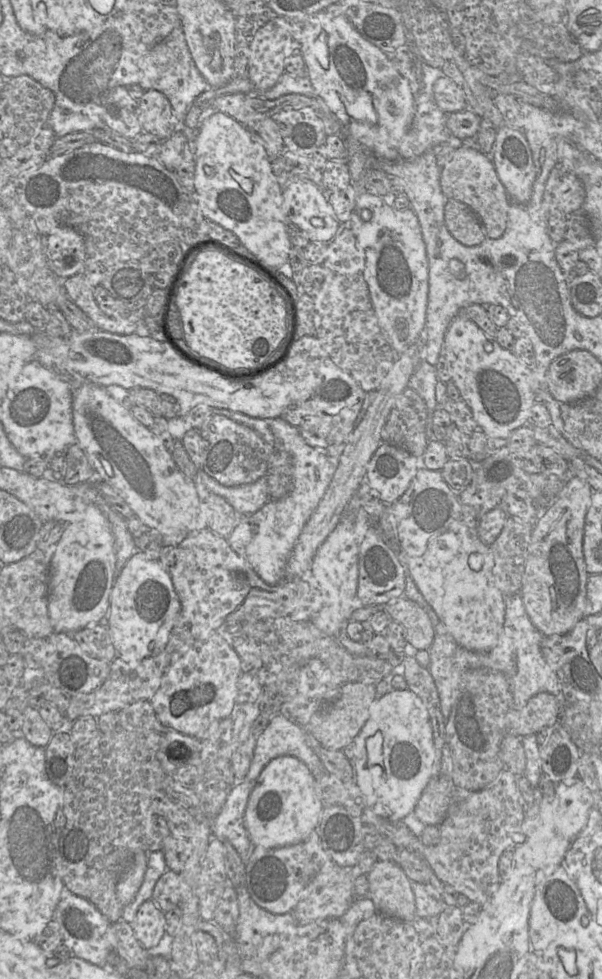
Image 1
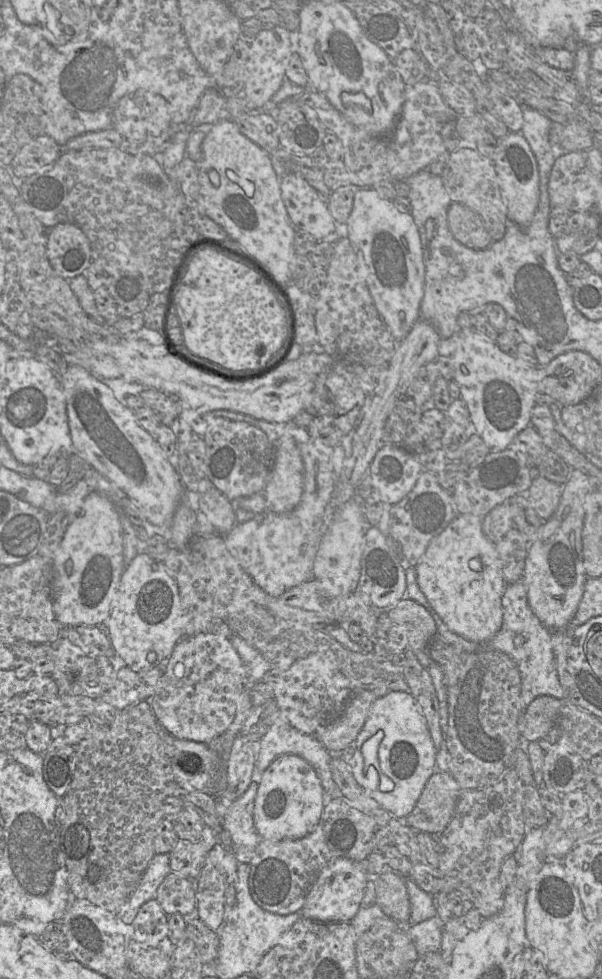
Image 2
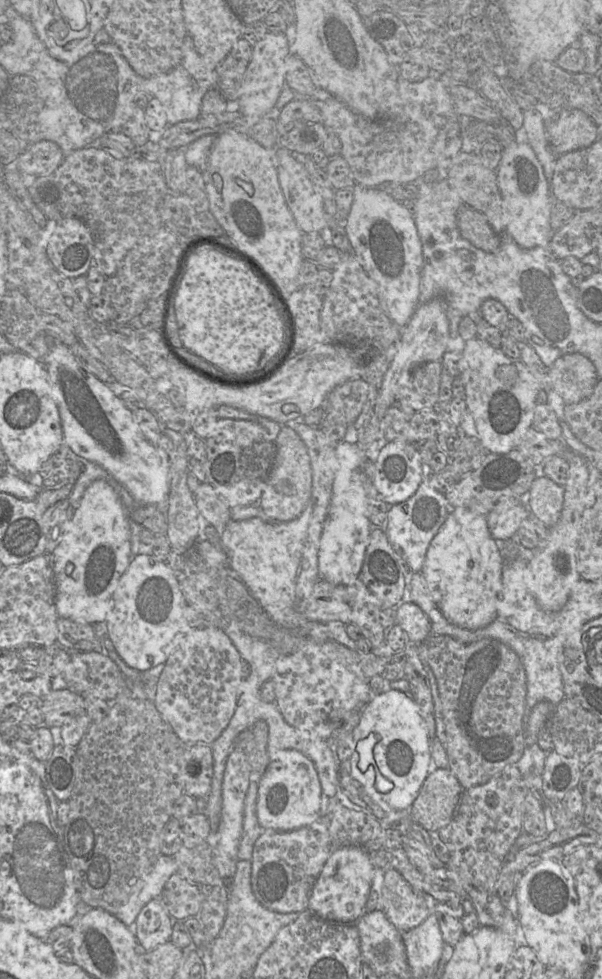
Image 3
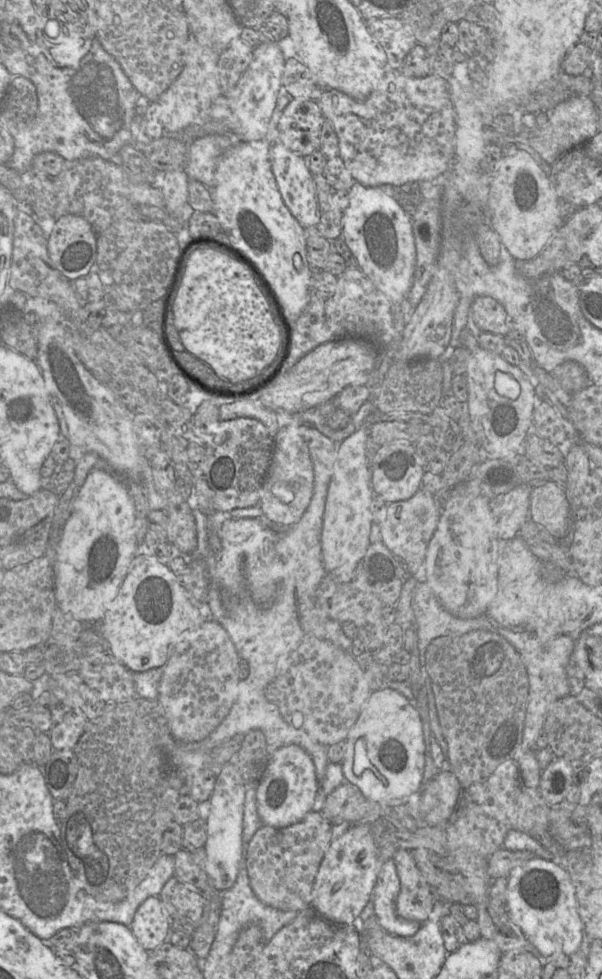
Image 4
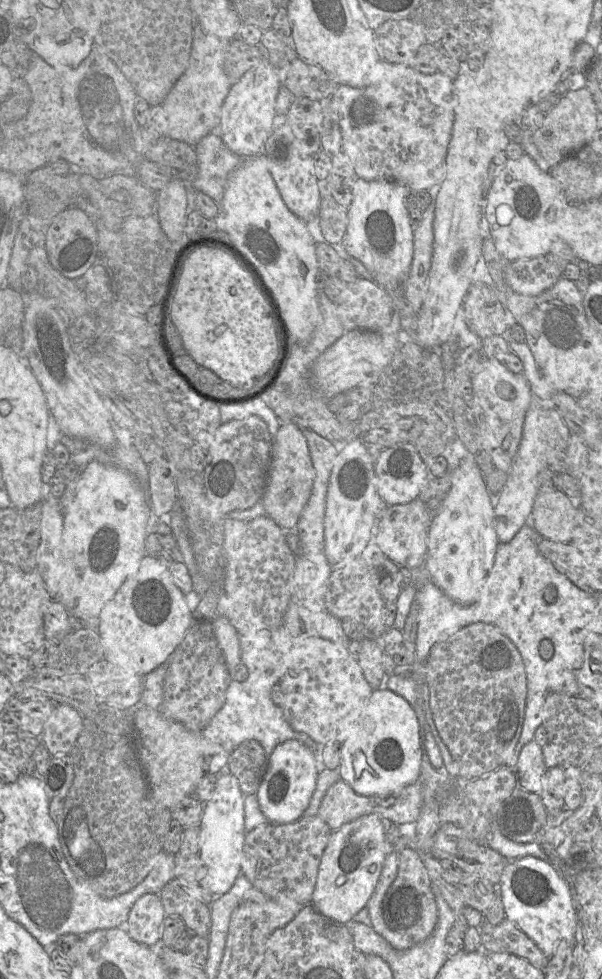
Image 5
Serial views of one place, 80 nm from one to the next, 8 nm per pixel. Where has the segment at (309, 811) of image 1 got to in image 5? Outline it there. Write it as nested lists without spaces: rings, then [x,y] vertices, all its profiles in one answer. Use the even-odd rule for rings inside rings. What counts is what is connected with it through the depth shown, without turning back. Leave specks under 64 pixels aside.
[[[297,739],[279,743],[268,756],[266,770],[256,792],[262,813],[274,824],[292,823],[301,818],[315,790],[319,773],[318,754]]]

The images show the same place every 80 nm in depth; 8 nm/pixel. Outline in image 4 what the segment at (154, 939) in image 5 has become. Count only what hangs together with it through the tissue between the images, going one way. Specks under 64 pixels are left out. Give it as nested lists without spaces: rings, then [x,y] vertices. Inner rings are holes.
[[[150,896],[137,908],[130,930],[146,951],[153,951],[168,940],[170,920],[159,896]]]

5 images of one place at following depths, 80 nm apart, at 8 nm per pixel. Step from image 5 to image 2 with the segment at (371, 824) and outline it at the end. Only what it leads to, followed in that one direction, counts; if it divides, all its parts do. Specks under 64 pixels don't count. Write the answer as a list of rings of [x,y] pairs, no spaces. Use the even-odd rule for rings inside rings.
[[[345,857],[333,858],[311,887],[300,915],[322,923],[351,922],[362,907],[368,878],[360,862]]]

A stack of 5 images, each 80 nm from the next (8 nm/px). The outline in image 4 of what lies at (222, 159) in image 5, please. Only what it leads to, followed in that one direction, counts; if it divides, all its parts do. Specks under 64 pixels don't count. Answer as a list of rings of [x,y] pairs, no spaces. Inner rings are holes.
[[[209,134],[191,140],[185,166],[188,177],[211,189],[219,159],[236,141],[235,136],[229,134]]]

